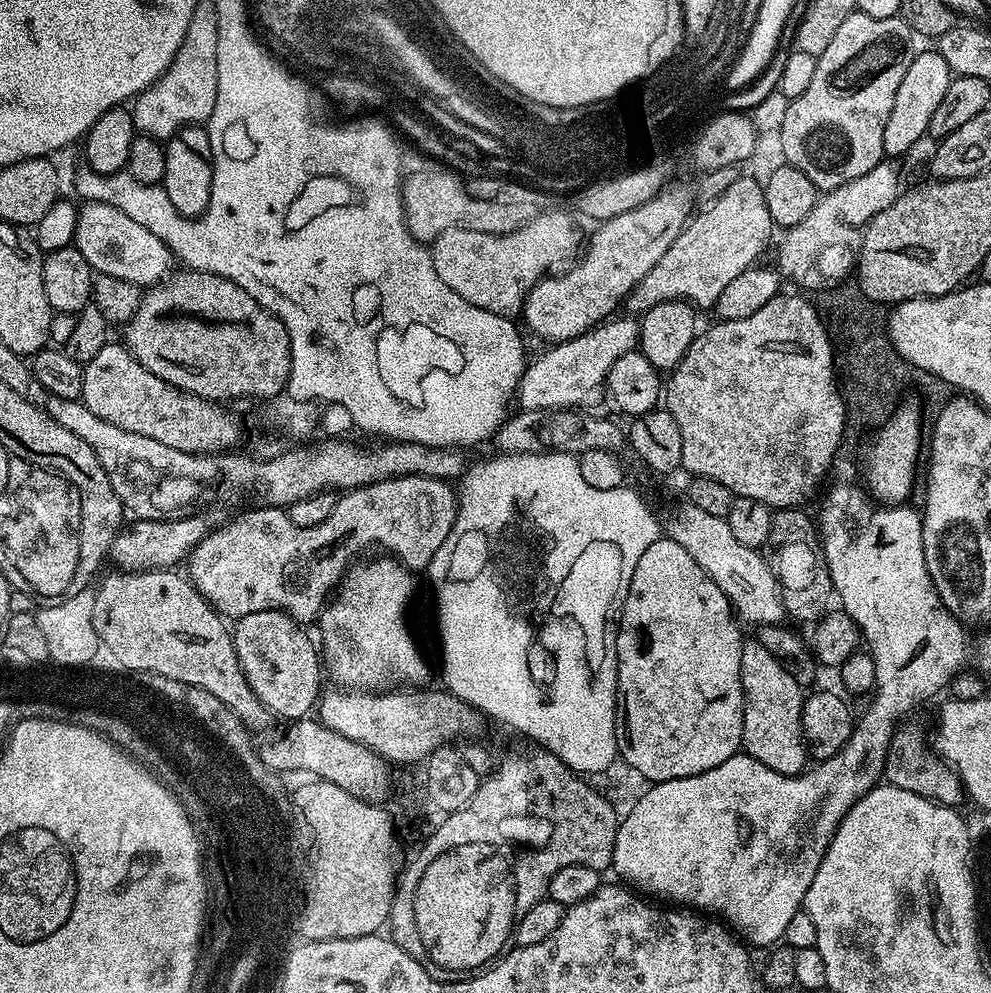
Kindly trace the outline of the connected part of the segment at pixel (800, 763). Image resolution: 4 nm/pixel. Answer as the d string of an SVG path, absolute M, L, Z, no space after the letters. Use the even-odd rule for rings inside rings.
M756 638L744 640L740 677L744 691L743 751L778 774L799 776L810 764L810 753L802 730L805 689Z

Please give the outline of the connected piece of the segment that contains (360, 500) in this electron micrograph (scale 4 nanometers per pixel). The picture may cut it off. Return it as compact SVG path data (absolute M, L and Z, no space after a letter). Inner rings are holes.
M398 476L347 489L337 499L334 514L318 526L294 526L285 509L256 506L260 508L242 513L237 520L229 519L202 538L188 555L186 575L205 600L225 618L258 614L258 610L278 610L301 622L315 621L359 557L356 555L367 548L385 548L389 557L399 560L409 570L427 569L438 546L442 546L454 526L457 503L457 493L447 479Z

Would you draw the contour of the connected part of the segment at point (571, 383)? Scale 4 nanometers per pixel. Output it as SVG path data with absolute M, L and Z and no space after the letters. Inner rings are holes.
M632 316L611 317L578 338L559 341L525 367L515 399L522 410L575 407L607 381L614 362L639 347L640 323Z

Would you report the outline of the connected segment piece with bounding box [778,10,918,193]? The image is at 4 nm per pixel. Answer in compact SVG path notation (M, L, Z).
M857 10L846 18L846 22L842 22L830 46L826 46L826 50L816 57L814 79L802 95L788 102L778 139L780 152L784 155L781 157L802 170L802 174L806 174L806 178L810 178L821 193L834 190L846 182L854 182L854 178L862 178L862 174L874 170L874 166L885 159L882 130L886 130L890 110L894 110L894 94L898 94L898 85L916 57L916 43L916 33L899 15L870 18L870 14Z

